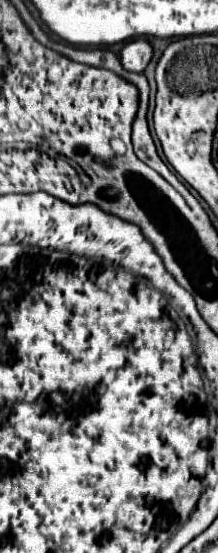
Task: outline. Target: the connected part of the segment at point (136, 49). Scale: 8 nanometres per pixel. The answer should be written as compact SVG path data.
M147 38L131 40L121 50L121 62L123 62L125 70L131 70L131 72L143 72L145 66L149 64L151 56L153 56L153 46Z

